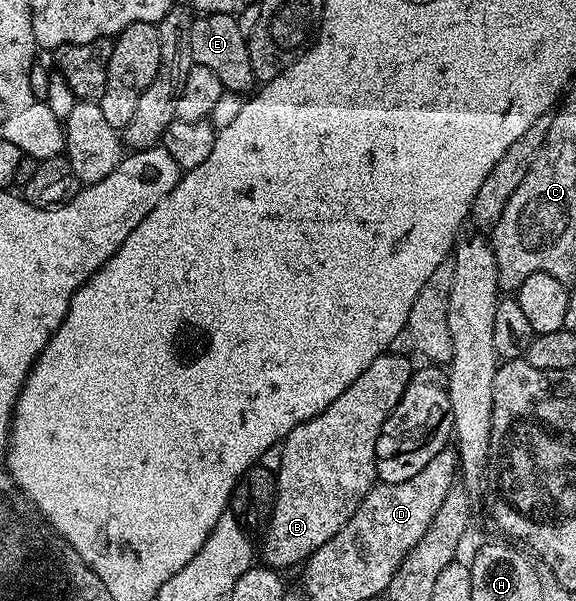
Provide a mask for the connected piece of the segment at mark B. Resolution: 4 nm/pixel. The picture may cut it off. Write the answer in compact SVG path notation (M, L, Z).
M397 351L383 353L326 411L322 411L314 419L294 427L290 435L282 442L281 467L275 472L276 475L276 502L272 518L268 528L262 534L264 540L264 561L265 566L277 571L284 571L287 565L299 566L308 560L322 543L330 543L338 531L342 531L344 524L351 519L354 511L362 503L362 499L377 484L376 475L376 444L378 435L384 426L384 420L389 413L398 407L406 387L410 383L414 372L414 365L411 365L402 354Z

